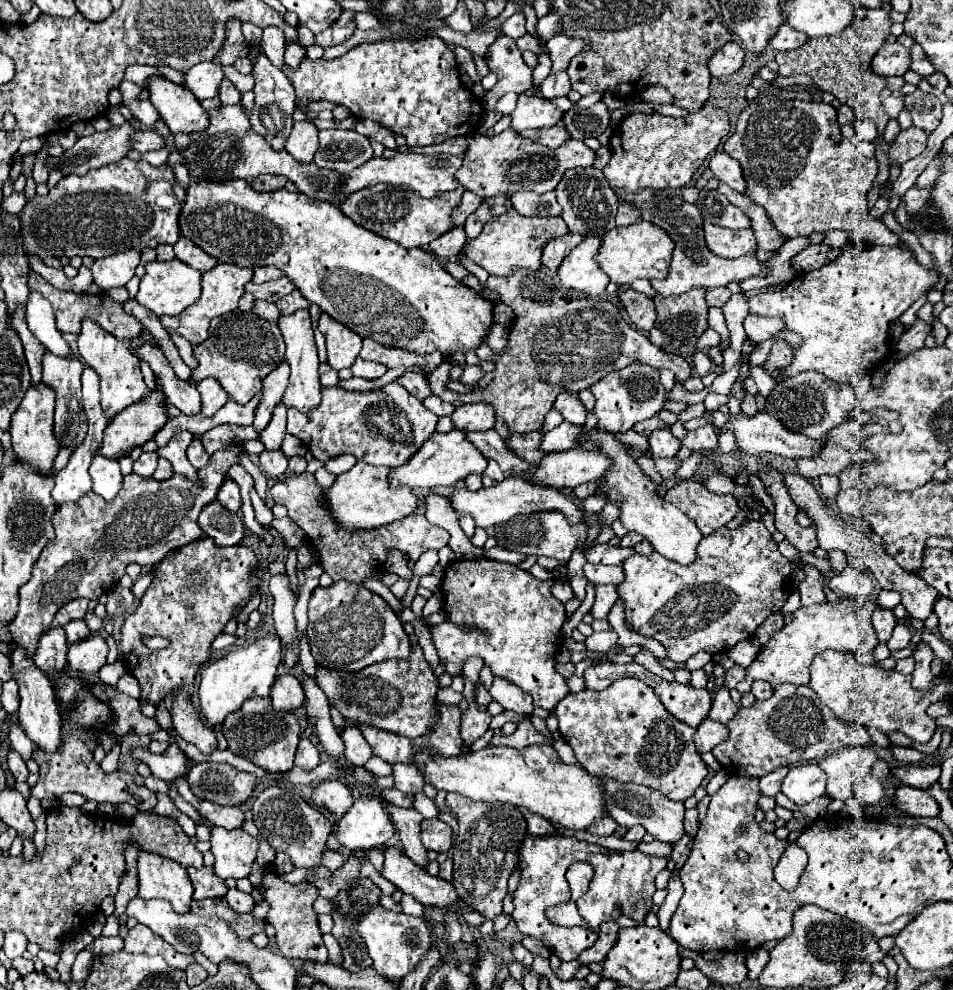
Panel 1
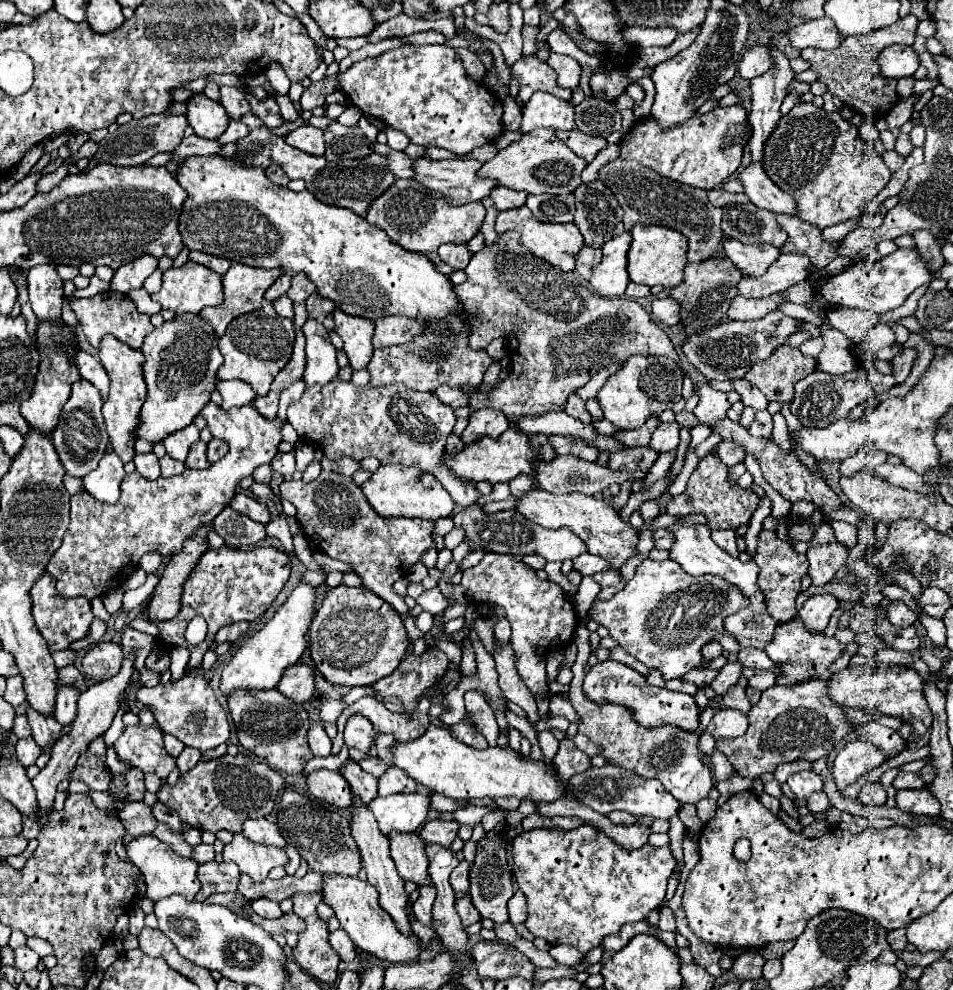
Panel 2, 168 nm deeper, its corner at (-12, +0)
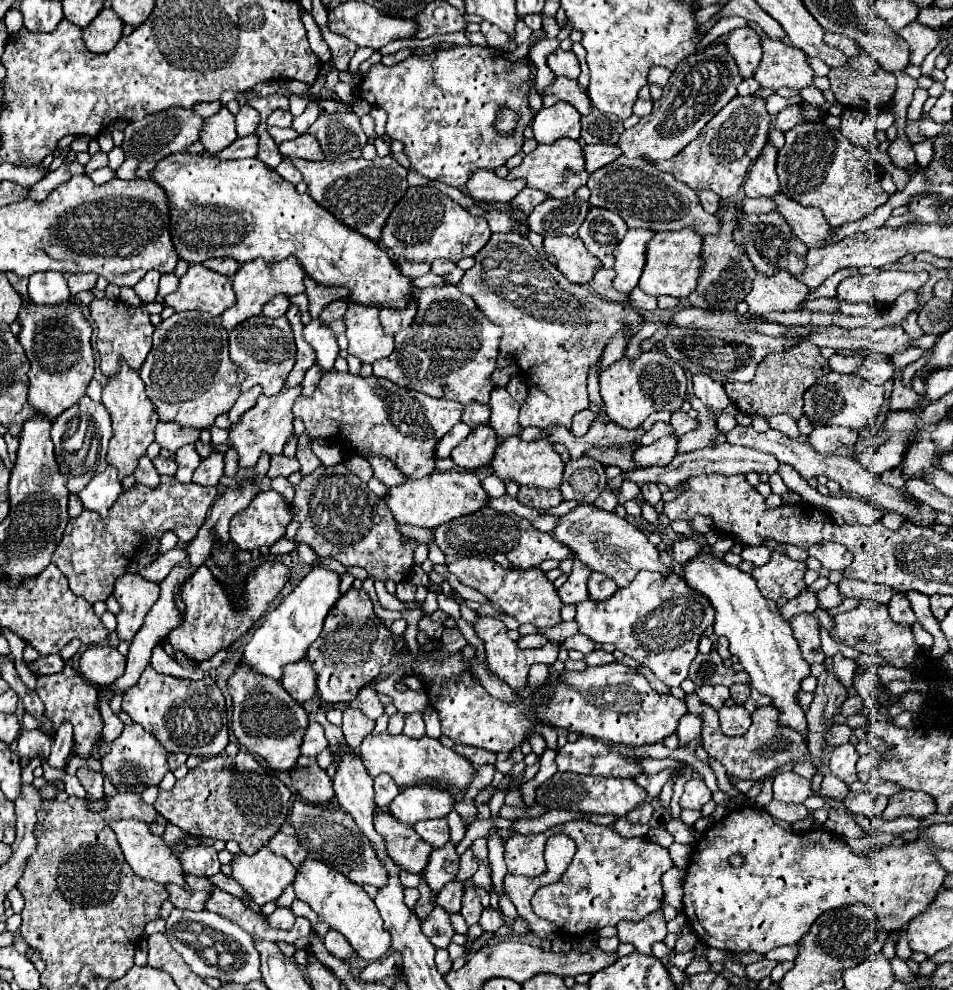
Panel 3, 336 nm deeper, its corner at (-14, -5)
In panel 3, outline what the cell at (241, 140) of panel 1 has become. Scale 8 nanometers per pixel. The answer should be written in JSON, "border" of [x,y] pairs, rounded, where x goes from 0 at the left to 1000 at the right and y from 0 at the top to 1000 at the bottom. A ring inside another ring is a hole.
{"border":[[[411,158],[382,162],[374,160],[367,164],[321,164],[321,162],[306,162],[308,168],[317,174],[319,184],[323,186],[323,196],[342,210],[350,220],[355,220],[365,230],[378,234],[386,242],[399,244],[401,230],[418,206],[418,202],[426,196],[426,170],[420,168]]]}

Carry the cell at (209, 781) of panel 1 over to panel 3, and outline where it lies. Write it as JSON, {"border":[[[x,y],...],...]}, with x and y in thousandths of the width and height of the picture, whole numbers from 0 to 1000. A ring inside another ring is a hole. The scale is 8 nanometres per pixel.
{"border":[[[252,756],[246,766],[222,764],[220,768],[212,768],[193,788],[187,788],[180,798],[168,798],[162,816],[178,832],[199,844],[229,846],[237,851],[246,848],[256,863],[264,865],[271,857],[281,855],[283,844],[288,844],[288,840],[300,830],[304,804],[306,800],[290,784],[281,782],[262,760]]]}

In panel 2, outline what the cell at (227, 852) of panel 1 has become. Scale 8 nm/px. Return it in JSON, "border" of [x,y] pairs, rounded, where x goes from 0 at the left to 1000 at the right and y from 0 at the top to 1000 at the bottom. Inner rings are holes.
{"border":[[[248,841],[246,847],[235,856],[233,864],[235,870],[248,872],[254,882],[262,884],[264,890],[277,890],[285,876],[298,874],[302,870],[296,858],[267,852],[252,841]]]}

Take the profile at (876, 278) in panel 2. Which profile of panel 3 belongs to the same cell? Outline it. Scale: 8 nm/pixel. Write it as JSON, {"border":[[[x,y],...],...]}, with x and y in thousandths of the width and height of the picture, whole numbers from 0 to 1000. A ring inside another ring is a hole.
{"border":[[[913,275],[909,279],[894,279],[879,287],[879,301],[890,305],[921,303],[925,309],[934,309],[946,295],[963,293],[974,283],[974,275]]]}

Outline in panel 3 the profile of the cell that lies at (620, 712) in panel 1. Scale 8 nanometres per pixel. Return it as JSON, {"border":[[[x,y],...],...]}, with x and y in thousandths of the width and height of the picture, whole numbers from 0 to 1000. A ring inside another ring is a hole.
{"border":[[[726,786],[718,792],[718,802],[714,804],[714,816],[735,818],[743,808],[747,806],[747,800],[741,796],[737,786]]]}

